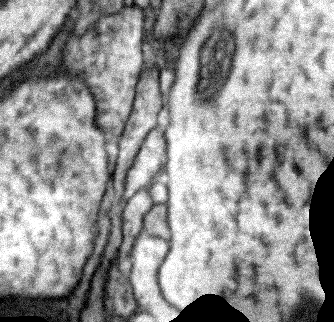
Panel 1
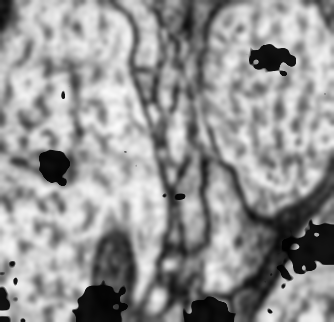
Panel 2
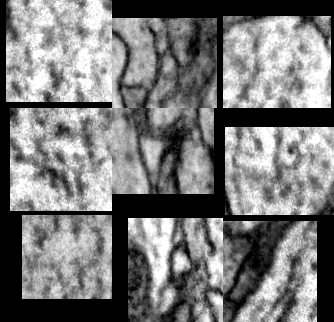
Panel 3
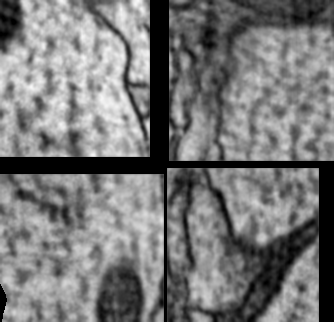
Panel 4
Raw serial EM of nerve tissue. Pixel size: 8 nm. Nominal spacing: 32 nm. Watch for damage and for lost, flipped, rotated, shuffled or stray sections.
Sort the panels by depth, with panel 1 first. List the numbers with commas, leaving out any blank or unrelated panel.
1, 2, 4, 3

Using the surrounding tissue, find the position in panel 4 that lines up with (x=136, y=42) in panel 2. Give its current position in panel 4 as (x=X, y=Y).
(x=130, y=60)

